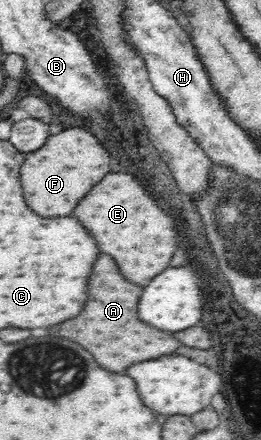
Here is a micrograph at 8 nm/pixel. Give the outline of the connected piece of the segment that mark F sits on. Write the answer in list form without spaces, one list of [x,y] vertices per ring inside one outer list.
[[[71,127],[50,135],[42,148],[26,156],[26,162],[20,168],[28,208],[40,216],[72,214],[78,200],[84,198],[106,174],[110,174],[110,160],[110,151],[84,127]]]

